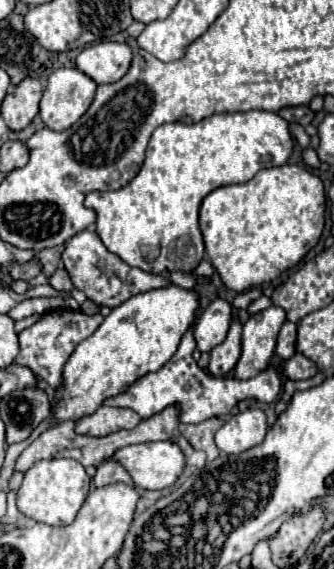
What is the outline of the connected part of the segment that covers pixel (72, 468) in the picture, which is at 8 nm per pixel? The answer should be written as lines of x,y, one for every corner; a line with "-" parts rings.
51,458
35,462
27,472
17,490
17,508
43,524
49,526
67,526
75,520
83,500
87,498
91,478
87,476
81,462
71,458

